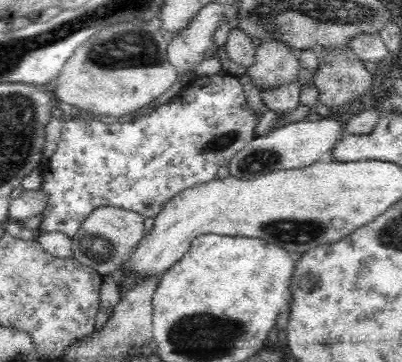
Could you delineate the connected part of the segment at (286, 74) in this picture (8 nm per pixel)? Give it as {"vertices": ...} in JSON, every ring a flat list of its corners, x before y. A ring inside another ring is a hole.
{"vertices":[[272,38,256,46,254,64,247,68,245,74,250,76,256,88,274,88,297,80,300,68,294,48]]}

